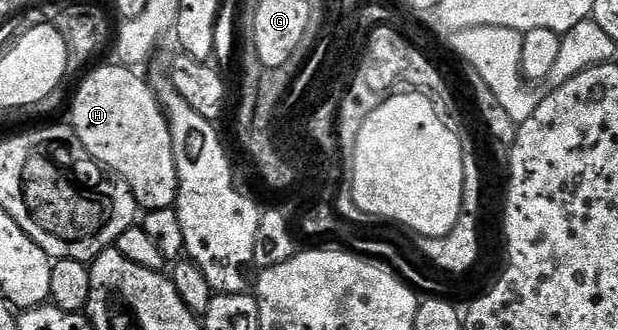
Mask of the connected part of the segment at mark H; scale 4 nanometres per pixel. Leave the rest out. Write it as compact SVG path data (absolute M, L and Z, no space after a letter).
M108 65L82 80L73 98L71 129L93 161L129 186L142 211L173 206L177 201L177 168L165 111L152 85L144 82L136 69Z

